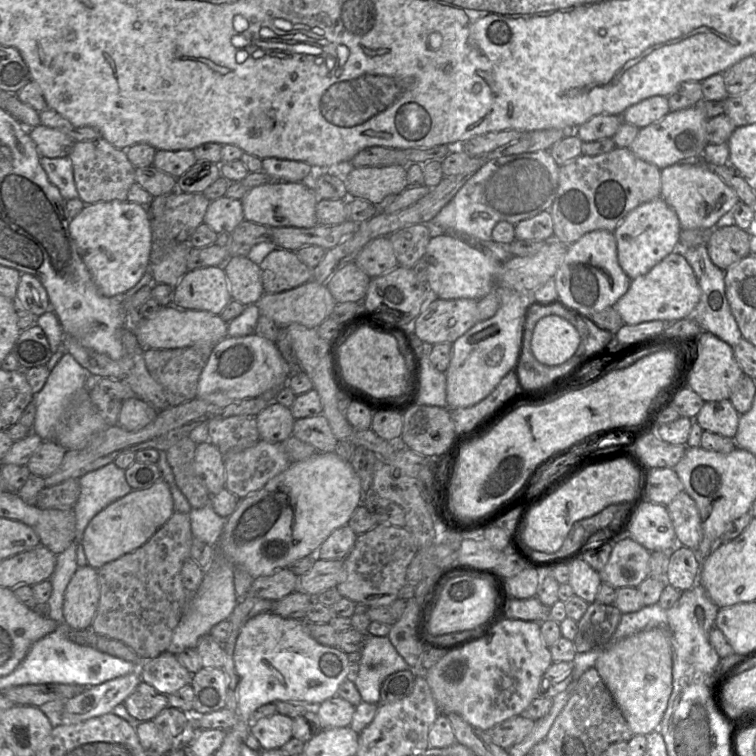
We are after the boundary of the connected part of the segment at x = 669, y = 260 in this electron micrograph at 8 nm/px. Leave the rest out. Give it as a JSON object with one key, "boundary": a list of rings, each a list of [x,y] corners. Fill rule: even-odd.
{"boundary":[[[675,250],[649,272],[631,280],[627,292],[612,307],[626,325],[653,320],[672,323],[692,317],[700,297],[701,289],[692,267],[681,255],[681,250]]]}

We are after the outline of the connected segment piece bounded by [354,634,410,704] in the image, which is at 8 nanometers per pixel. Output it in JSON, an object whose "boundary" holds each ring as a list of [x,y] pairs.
{"boundary":[[[366,635],[366,643],[361,650],[361,660],[354,681],[362,701],[378,704],[380,689],[391,674],[410,669],[403,657],[392,645],[388,636]]]}

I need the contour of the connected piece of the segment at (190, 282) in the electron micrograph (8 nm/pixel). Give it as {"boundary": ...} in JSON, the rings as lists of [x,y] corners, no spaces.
{"boundary":[[[222,266],[188,271],[174,288],[172,305],[220,315],[232,300]]]}

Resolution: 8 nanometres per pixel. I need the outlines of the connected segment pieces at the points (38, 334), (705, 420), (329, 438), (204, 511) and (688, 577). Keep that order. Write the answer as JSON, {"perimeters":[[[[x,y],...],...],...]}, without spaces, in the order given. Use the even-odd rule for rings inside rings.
{"perimeters":[[[[38,325],[20,333],[12,353],[24,371],[46,365],[52,356],[49,341]]],[[[729,399],[705,402],[695,417],[703,431],[734,438],[738,429],[740,414]]],[[[323,415],[296,419],[292,435],[313,445],[318,452],[335,452],[338,439],[333,434],[327,418]]],[[[210,503],[189,512],[193,537],[211,546],[217,546],[226,519],[219,516]]],[[[676,545],[671,550],[667,569],[667,583],[683,592],[699,583],[701,562],[695,550]]]]}

